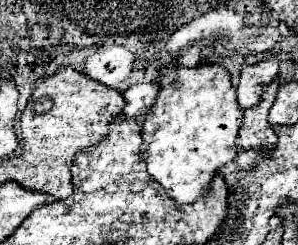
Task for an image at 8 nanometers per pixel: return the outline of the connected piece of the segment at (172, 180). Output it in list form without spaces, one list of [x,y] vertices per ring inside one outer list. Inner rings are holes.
[[[202,63],[196,69],[170,67],[160,75],[160,89],[154,107],[142,125],[142,159],[148,165],[148,173],[166,189],[168,197],[176,203],[194,203],[210,191],[212,179],[218,175],[218,167],[230,163],[236,153],[236,137],[242,125],[244,111],[238,107],[236,91],[230,81],[230,73],[218,65]]]

